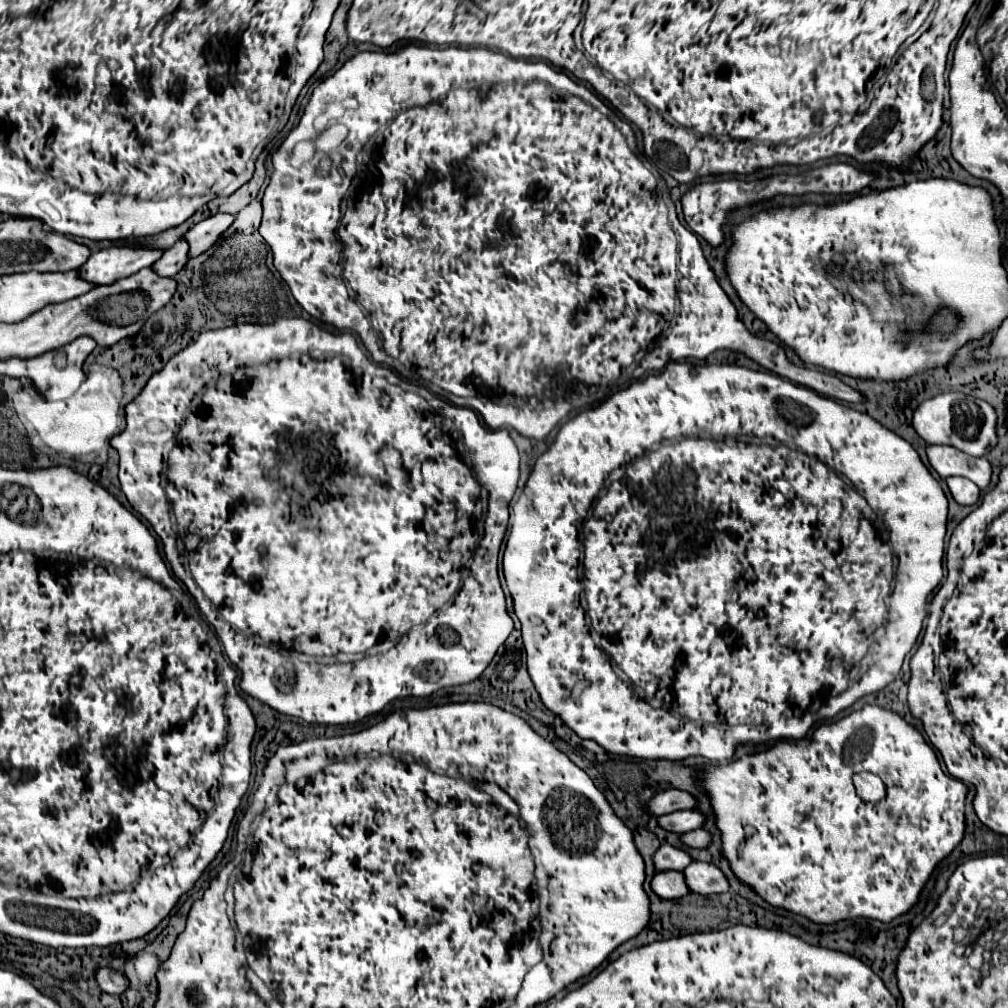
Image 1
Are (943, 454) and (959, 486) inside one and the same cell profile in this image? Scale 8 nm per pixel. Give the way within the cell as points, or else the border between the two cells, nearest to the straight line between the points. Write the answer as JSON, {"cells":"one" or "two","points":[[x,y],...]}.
{"cells":"two","points":[[945,479],[952,476],[966,477],[973,481],[981,490]]}

